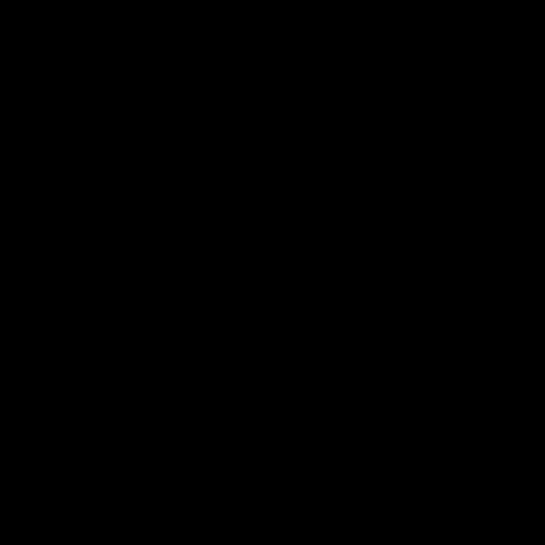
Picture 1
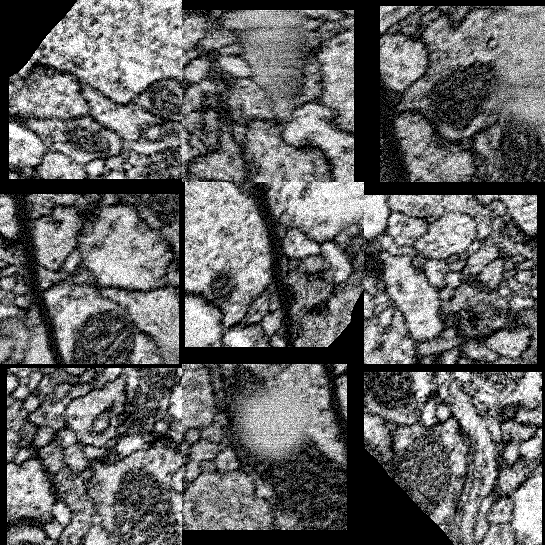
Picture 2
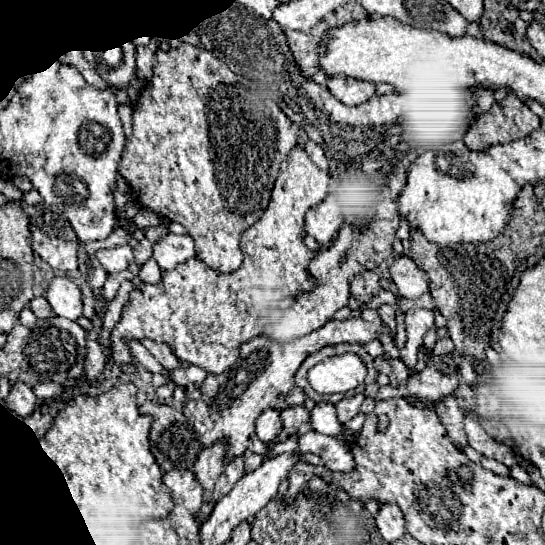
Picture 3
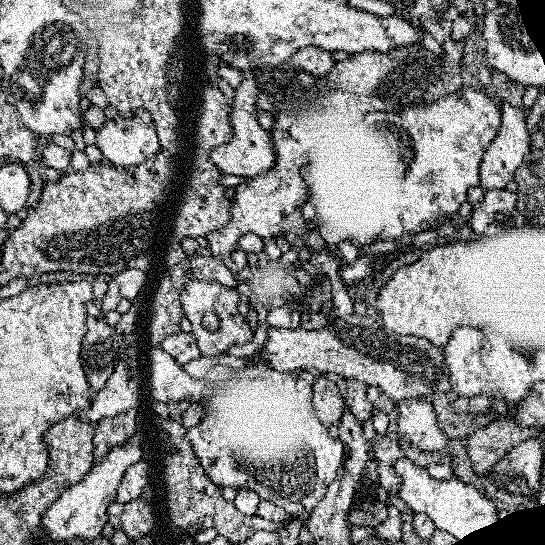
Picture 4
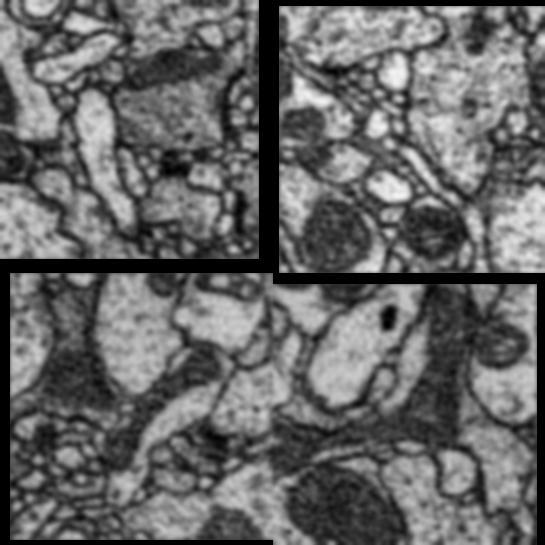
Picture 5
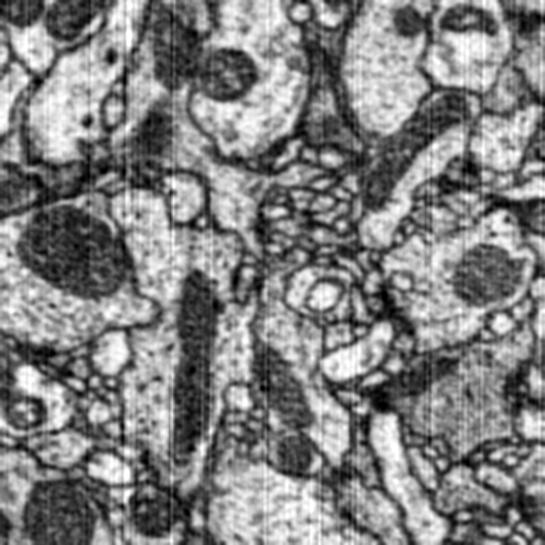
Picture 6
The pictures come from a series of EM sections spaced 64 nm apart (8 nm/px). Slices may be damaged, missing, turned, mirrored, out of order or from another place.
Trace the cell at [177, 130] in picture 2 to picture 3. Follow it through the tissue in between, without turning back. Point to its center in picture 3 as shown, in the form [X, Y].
[257, 382]

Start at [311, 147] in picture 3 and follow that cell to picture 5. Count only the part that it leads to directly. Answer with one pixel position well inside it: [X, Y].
[408, 446]

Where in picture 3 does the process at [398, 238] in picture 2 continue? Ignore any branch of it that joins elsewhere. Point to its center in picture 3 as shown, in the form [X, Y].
[293, 418]

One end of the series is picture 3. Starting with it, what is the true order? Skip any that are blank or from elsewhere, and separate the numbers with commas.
3, 5, 6, 4, 2

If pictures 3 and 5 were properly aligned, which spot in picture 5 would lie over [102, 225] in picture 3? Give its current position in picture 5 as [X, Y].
[346, 116]

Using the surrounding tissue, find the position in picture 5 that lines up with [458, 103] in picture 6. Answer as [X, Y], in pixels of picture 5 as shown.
[206, 365]

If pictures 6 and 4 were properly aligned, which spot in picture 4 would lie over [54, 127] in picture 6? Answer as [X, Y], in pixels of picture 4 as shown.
[261, 10]

